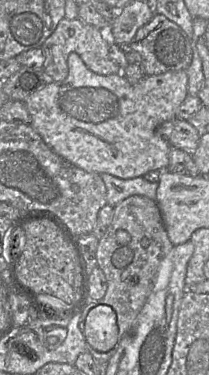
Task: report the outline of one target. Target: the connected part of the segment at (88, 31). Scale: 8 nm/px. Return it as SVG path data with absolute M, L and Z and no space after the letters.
M63 18L58 23L55 31L40 47L46 58L43 70L53 82L63 81L68 76L68 56L70 53L76 53L81 57L86 67L96 74L112 75L121 73L121 67L109 56L110 44L111 41L106 31L89 25L80 18L73 20Z

